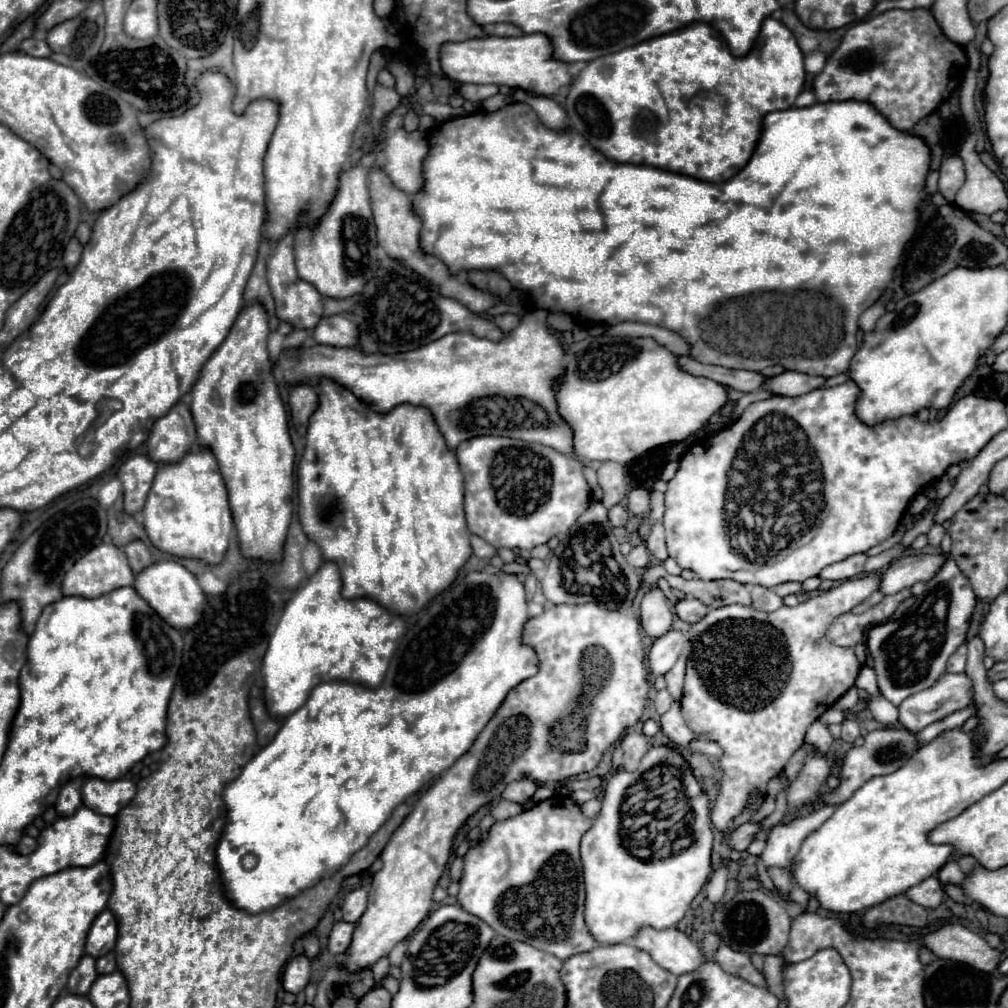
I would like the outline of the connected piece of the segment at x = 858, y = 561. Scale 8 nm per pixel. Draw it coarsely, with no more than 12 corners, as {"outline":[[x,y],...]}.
{"outline":[[851,555],[819,577],[845,581],[863,573],[867,555]]}

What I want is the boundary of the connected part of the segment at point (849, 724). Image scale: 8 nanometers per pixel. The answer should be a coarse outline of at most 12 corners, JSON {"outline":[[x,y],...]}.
{"outline":[[855,719],[841,723],[841,739],[855,743],[859,737],[859,725]]}

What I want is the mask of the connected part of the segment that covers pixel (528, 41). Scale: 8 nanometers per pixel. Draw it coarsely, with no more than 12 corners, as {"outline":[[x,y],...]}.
{"outline":[[491,35],[443,45],[457,83],[545,97],[573,81],[551,37]]}

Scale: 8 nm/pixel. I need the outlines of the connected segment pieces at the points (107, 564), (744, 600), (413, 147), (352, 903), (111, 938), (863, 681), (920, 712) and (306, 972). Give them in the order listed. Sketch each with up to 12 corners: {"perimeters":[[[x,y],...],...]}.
{"perimeters":[[[101,543],[63,579],[63,595],[133,585],[125,553]],[[665,577],[671,587],[707,607],[751,605],[751,589],[731,579],[687,581]],[[395,131],[385,141],[387,175],[411,195],[425,189],[423,131]],[[351,891],[343,901],[343,921],[357,923],[367,909],[367,891]],[[105,909],[89,929],[85,953],[95,959],[115,949],[117,917]],[[871,667],[861,669],[855,687],[871,697],[881,697],[877,673]],[[945,673],[899,705],[899,723],[921,731],[973,699],[965,673]],[[293,957],[283,973],[285,991],[297,995],[309,983],[311,959]]]}

